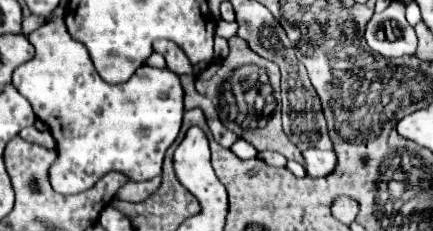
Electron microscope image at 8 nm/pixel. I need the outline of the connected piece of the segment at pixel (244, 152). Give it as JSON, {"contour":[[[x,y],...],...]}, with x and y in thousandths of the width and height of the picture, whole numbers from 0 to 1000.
{"contour":[[[564,602],[545,610],[545,619],[536,628],[536,654],[540,654],[554,688],[582,688],[582,680],[596,671],[596,654],[591,654],[573,610],[564,610]]]}

